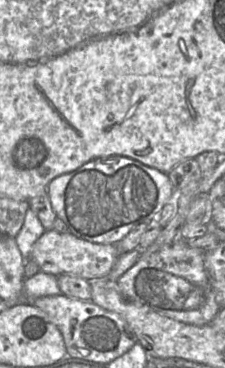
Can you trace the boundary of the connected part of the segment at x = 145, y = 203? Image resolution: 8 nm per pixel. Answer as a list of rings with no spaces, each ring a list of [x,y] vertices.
[[[123,156],[90,160],[75,171],[54,178],[47,186],[47,193],[56,216],[66,224],[70,234],[92,243],[112,245],[116,245],[135,226],[148,224],[175,197],[166,173]]]

